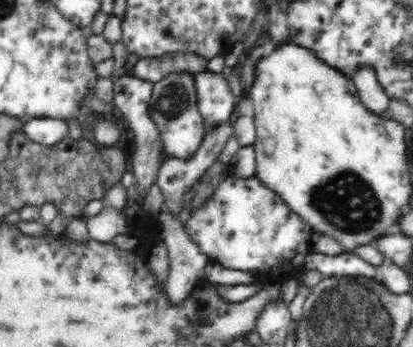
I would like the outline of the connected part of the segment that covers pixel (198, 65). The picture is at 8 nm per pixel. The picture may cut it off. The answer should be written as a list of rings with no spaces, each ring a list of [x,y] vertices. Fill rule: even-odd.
[[[179,53],[179,56],[139,58],[131,69],[127,69],[126,76],[155,84],[169,73],[197,74],[205,71],[207,71],[207,61],[188,53]]]

